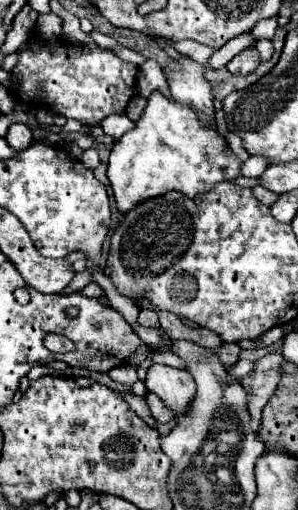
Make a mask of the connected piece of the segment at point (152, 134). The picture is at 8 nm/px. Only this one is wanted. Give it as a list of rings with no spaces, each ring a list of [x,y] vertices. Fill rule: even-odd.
[[[240,34],[240,38],[232,38],[222,48],[218,48],[210,56],[208,64],[198,64],[192,58],[178,54],[178,58],[172,58],[172,62],[162,68],[172,98],[152,92],[148,106],[144,108],[134,130],[116,140],[110,152],[108,180],[112,184],[120,212],[128,212],[130,206],[142,202],[142,198],[154,198],[170,190],[178,190],[194,198],[206,190],[212,190],[218,182],[232,182],[240,176],[242,160],[228,150],[226,138],[220,136],[218,126],[214,124],[214,94],[212,84],[206,80],[206,70],[218,70],[226,66],[234,54],[252,44],[254,42],[250,34]],[[200,114],[210,120],[210,126],[200,122]]]

